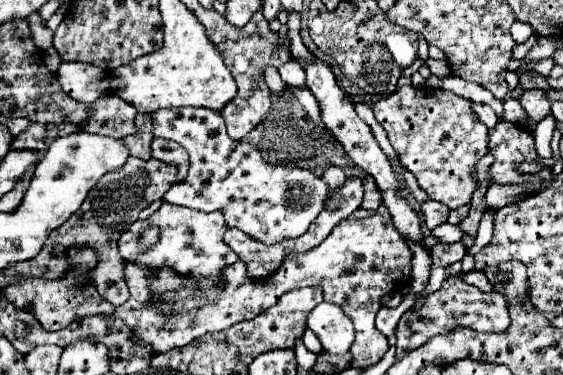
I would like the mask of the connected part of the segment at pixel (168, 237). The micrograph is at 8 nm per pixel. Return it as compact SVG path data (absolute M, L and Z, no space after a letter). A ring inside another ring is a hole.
M164 201L162 207L156 213L152 213L146 221L136 221L128 227L128 231L118 241L118 249L126 261L136 263L144 269L168 267L184 277L194 277L196 281L210 279L212 283L224 287L226 279L220 275L222 269L238 261L238 255L230 247L226 247L226 243L222 241L226 229L228 227L226 227L224 215L220 211L202 213L202 211L194 211L188 207L170 205ZM150 225L158 225L162 229L162 237L150 251L146 251L146 255L140 255L138 253L138 235Z

